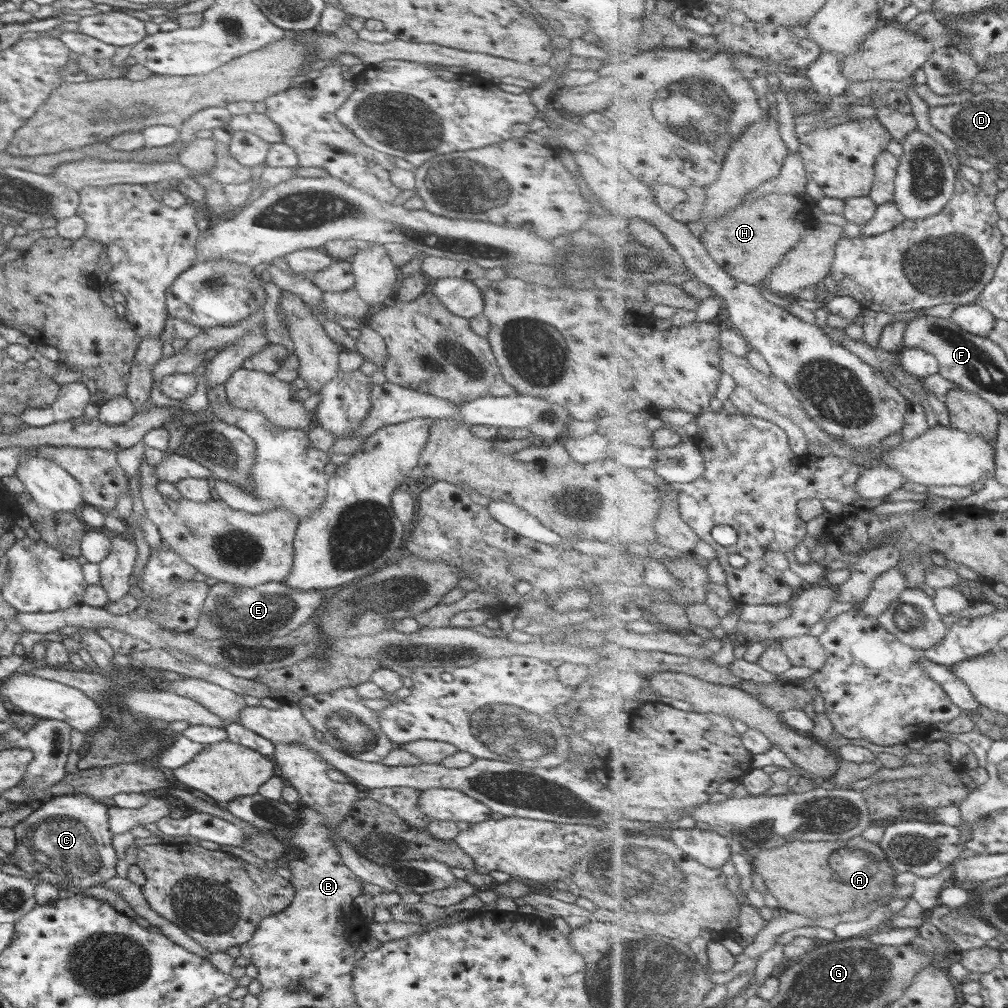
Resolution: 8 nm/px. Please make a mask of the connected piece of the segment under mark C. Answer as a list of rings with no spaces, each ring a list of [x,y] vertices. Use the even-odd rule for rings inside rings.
[[[86,794],[53,796],[53,799],[36,805],[35,811],[14,825],[15,850],[2,858],[2,862],[43,879],[43,884],[64,884],[81,891],[101,886],[101,883],[116,877],[118,861],[111,846],[107,809]]]

